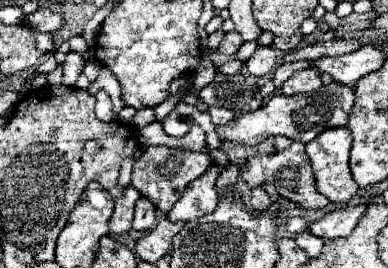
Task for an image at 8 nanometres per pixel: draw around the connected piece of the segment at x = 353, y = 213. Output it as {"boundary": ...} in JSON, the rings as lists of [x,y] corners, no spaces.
{"boundary":[[[365,205],[345,207],[345,209],[339,209],[339,211],[327,213],[325,217],[321,217],[319,221],[309,225],[309,233],[315,235],[315,237],[321,237],[323,241],[347,237],[353,231],[353,227],[357,225],[357,221],[361,219],[363,213],[365,213]]]}

